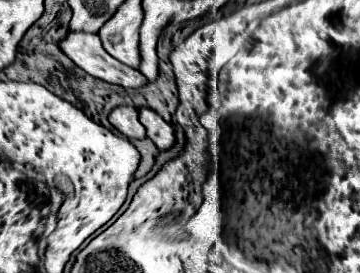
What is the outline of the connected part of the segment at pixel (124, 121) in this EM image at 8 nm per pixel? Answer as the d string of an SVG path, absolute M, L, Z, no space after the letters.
M119 106L109 114L111 126L125 138L145 138L145 128L139 124L137 110L133 106Z

